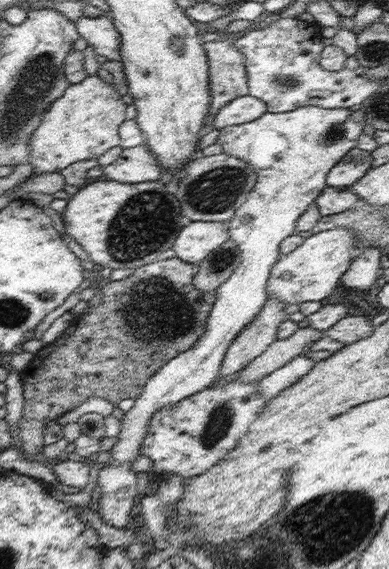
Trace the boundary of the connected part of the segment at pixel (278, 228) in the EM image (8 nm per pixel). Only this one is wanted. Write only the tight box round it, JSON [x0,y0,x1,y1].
[91,106,368,529]

